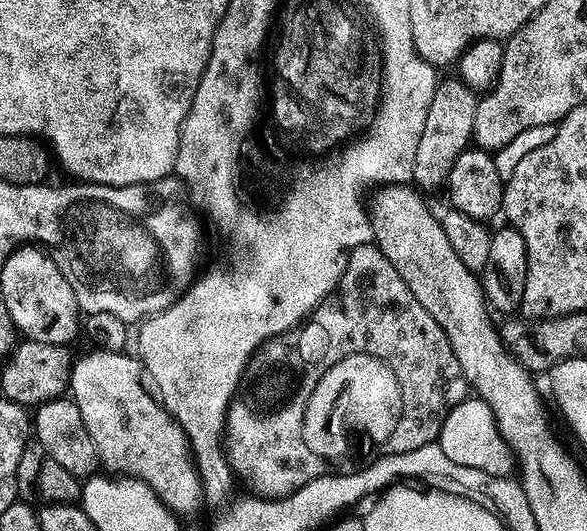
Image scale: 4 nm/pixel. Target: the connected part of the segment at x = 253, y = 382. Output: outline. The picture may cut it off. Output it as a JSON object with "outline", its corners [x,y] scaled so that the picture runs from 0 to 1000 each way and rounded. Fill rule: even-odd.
{"outline":[[[634,456],[625,460],[615,460],[612,461],[612,465],[603,467],[601,473],[595,476],[595,492],[589,497],[589,507],[584,508],[583,520],[576,525],[572,542],[569,542],[569,546],[564,552],[560,552],[559,557],[549,561],[545,573],[542,573],[540,578],[532,588],[526,589],[518,608],[514,608],[511,616],[504,620],[503,629],[506,629],[506,642],[503,642],[499,648],[499,663],[470,663],[470,659],[465,657],[462,652],[463,646],[451,644],[446,646],[443,653],[440,653],[438,659],[429,665],[429,669],[426,669],[419,684],[417,697],[416,701],[411,702],[411,721],[400,740],[400,750],[390,755],[390,774],[383,778],[383,810],[380,815],[380,842],[383,846],[383,863],[385,866],[390,868],[392,881],[397,883],[399,898],[402,898],[402,902],[409,906],[409,910],[412,904],[412,908],[417,910],[419,915],[424,917],[428,925],[431,925],[426,928],[436,930],[440,936],[450,938],[451,932],[462,930],[462,942],[465,942],[465,930],[477,930],[477,934],[482,936],[482,934],[492,934],[503,923],[509,923],[520,911],[520,906],[523,902],[521,891],[518,893],[520,881],[516,876],[513,876],[513,851],[516,857],[526,859],[532,855],[535,842],[535,838],[530,834],[528,829],[525,829],[523,825],[516,825],[516,817],[513,817],[513,810],[509,810],[509,798],[503,800],[503,806],[499,806],[499,802],[492,802],[492,780],[480,780],[480,783],[477,783],[475,787],[462,787],[462,772],[465,772],[465,757],[516,757],[516,772],[509,772],[509,785],[513,785],[514,780],[523,780],[523,776],[526,776],[526,768],[530,768],[530,753],[533,753],[537,738],[543,734],[543,727],[550,723],[550,716],[557,712],[557,704],[571,704],[578,701],[579,689],[584,684],[584,680],[591,674],[596,674],[596,670],[600,669],[622,667],[629,669],[632,674],[644,676],[646,682],[651,684],[651,689],[661,693],[661,697],[666,699],[668,706],[675,714],[675,725],[680,727],[680,736],[681,736],[680,780],[676,780],[675,797],[670,800],[670,806],[664,808],[666,821],[659,825],[659,844],[656,844],[656,859],[664,859],[666,855],[687,855],[693,847],[714,847],[714,840],[727,840],[729,836],[739,834],[739,831],[743,831],[746,823],[750,823],[751,819],[751,804],[755,802],[755,795],[758,793],[760,780],[763,780],[765,774],[770,772],[782,757],[789,757],[801,744],[802,733],[799,721],[796,719],[796,712],[789,704],[789,689],[782,689],[782,674],[775,674],[775,659],[768,659],[768,644],[761,637],[761,629],[758,627],[758,623],[755,623],[755,620],[751,620],[751,616],[748,614],[748,606],[741,606],[741,599],[734,599],[734,591],[727,591],[727,584],[721,584],[721,576],[717,571],[714,571],[709,565],[707,554],[700,554],[700,546],[693,539],[693,531],[687,531],[687,524],[680,524],[680,508],[673,508],[673,501],[666,501],[666,493],[659,493],[659,486],[649,476],[649,471],[647,467],[642,465],[641,458]]]}

